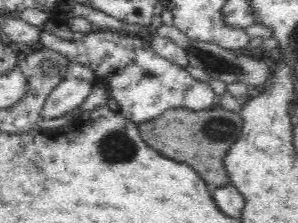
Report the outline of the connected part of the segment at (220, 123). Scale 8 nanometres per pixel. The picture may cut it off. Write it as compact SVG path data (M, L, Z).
M220 106L210 109L170 109L152 120L137 123L142 138L158 152L178 162L194 167L211 188L231 183L225 167L226 155L241 137L244 121L241 113L224 110Z

